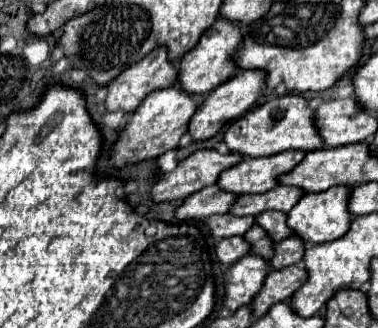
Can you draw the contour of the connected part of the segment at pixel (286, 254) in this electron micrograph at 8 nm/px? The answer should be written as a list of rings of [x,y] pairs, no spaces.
[[[288,237],[278,243],[274,243],[274,257],[270,259],[272,269],[282,269],[288,265],[296,265],[302,261],[304,255],[304,243],[298,237]]]

